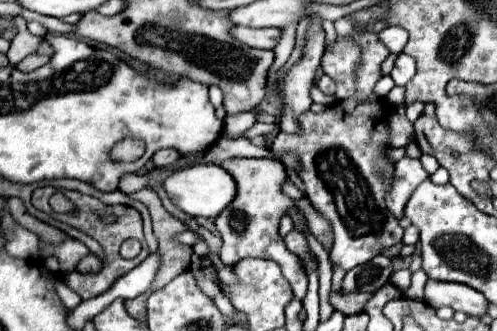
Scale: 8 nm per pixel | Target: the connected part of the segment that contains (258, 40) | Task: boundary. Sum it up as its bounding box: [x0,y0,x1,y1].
[233,26,281,50]

